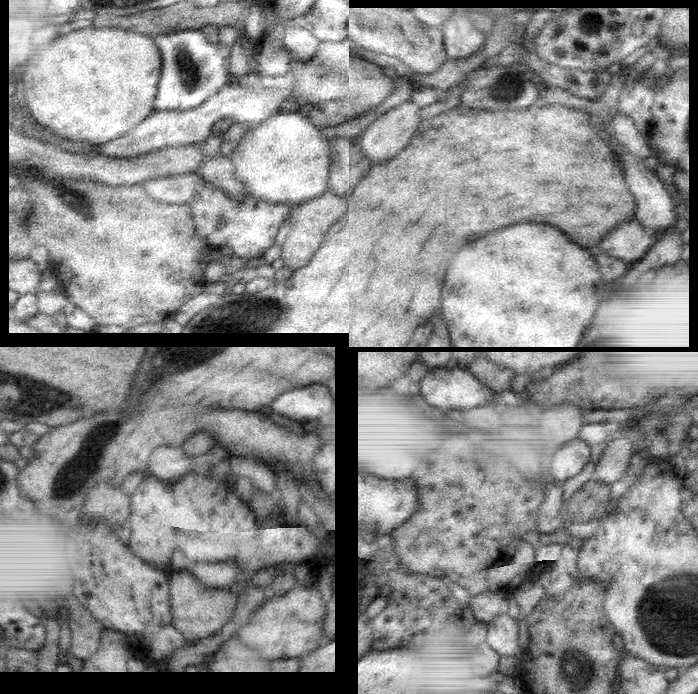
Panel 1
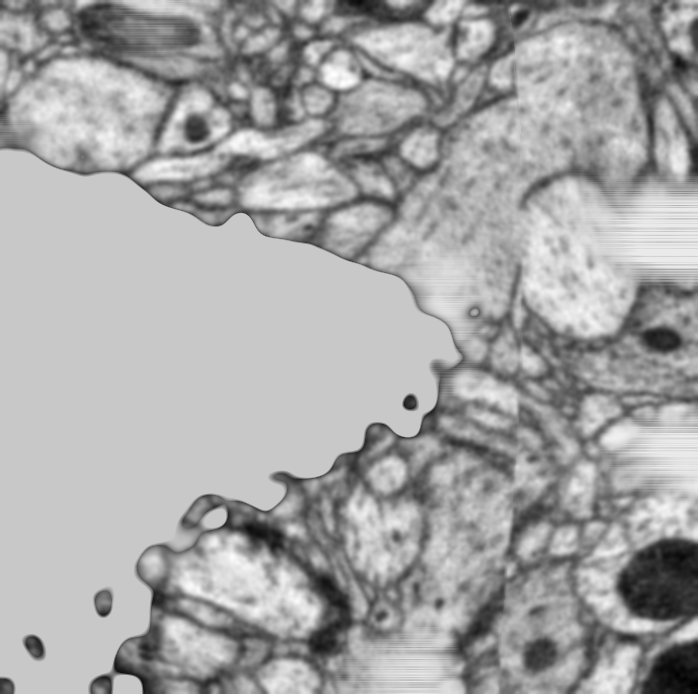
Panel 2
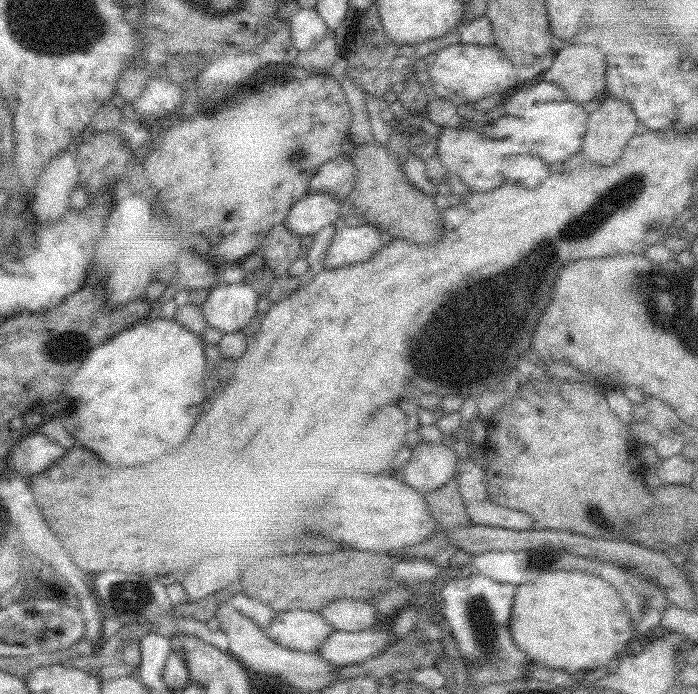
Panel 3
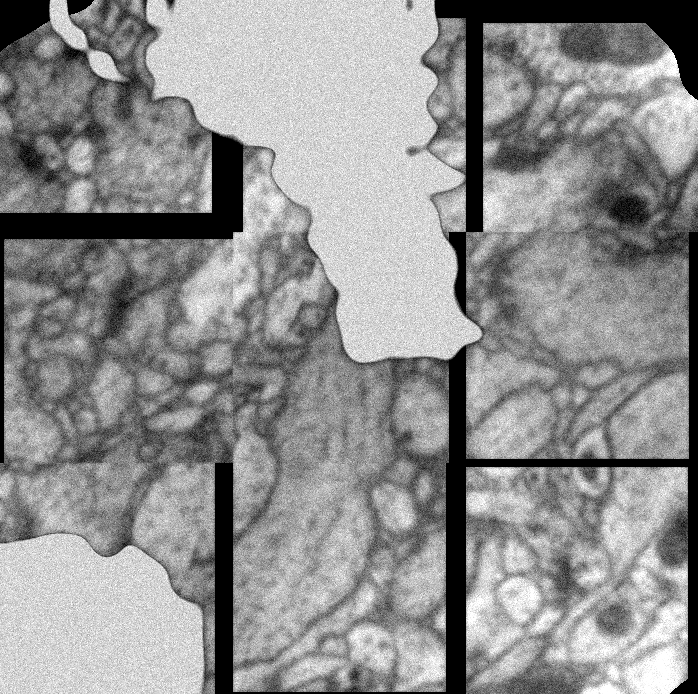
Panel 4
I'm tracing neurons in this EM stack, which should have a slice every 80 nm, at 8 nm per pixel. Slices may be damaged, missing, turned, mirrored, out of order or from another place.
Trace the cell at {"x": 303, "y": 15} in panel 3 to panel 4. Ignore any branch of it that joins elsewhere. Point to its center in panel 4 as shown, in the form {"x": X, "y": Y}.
{"x": 79, "y": 198}

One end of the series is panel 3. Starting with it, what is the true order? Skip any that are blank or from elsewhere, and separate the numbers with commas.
3, 1, 2, 4

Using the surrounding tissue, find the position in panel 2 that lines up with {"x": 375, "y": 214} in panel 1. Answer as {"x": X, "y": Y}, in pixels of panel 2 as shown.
{"x": 439, "y": 205}

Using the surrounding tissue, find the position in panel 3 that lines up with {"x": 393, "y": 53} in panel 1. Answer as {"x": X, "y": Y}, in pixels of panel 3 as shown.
{"x": 203, "y": 645}

